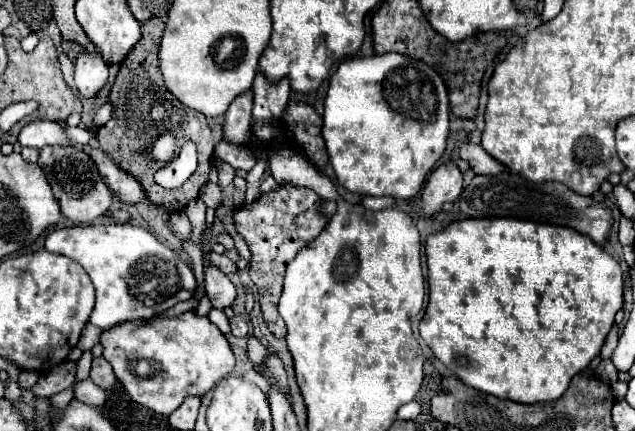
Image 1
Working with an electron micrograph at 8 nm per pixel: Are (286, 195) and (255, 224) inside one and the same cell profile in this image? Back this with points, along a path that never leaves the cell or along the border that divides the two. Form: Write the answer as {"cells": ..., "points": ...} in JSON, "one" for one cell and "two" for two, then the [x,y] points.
{"cells":"one","points":[[277,197],[256,220]]}

